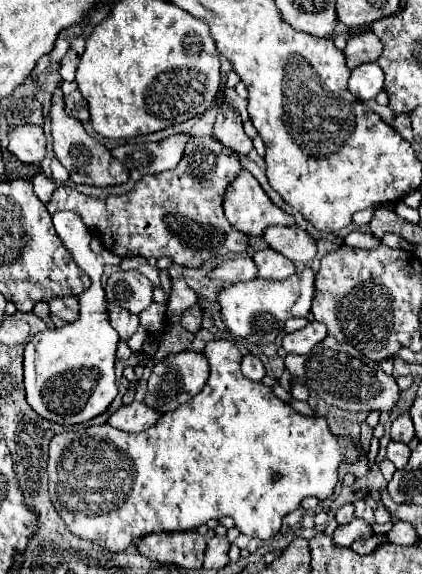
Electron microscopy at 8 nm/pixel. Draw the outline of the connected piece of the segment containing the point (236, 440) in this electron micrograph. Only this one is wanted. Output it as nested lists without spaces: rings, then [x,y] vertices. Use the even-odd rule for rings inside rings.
[[[211,340],[205,344],[205,350],[203,350],[203,356],[207,358],[209,362],[209,368],[211,368],[211,374],[209,374],[209,380],[205,384],[205,388],[195,394],[187,404],[181,404],[177,410],[169,412],[169,414],[163,414],[161,416],[161,422],[157,422],[157,426],[151,426],[151,430],[143,430],[143,432],[137,432],[137,434],[129,434],[129,432],[123,432],[123,430],[117,430],[109,424],[103,424],[103,426],[87,426],[87,428],[77,428],[77,430],[69,430],[69,432],[63,432],[63,434],[57,434],[51,444],[49,444],[49,496],[51,496],[51,502],[55,506],[55,510],[59,510],[59,516],[61,520],[67,524],[67,528],[81,540],[89,540],[89,542],[95,542],[103,548],[107,548],[111,554],[115,552],[123,552],[127,550],[135,540],[151,534],[151,532],[185,532],[185,530],[195,530],[197,526],[209,522],[209,520],[219,520],[223,516],[229,516],[235,520],[235,526],[241,534],[247,534],[247,536],[257,536],[257,538],[271,538],[275,536],[279,530],[281,530],[281,520],[283,516],[287,516],[289,512],[297,510],[301,500],[307,498],[307,496],[315,496],[319,500],[325,500],[333,494],[333,488],[337,484],[337,468],[341,462],[349,460],[353,462],[357,458],[357,452],[351,444],[351,440],[343,440],[343,438],[337,438],[329,432],[327,428],[327,422],[321,418],[321,416],[301,416],[299,412],[295,412],[289,404],[285,404],[283,400],[279,400],[273,390],[269,386],[265,386],[263,382],[253,382],[249,378],[245,378],[241,374],[241,352],[239,348],[229,342],[229,340]],[[275,474],[281,474],[279,480],[273,480]]]

